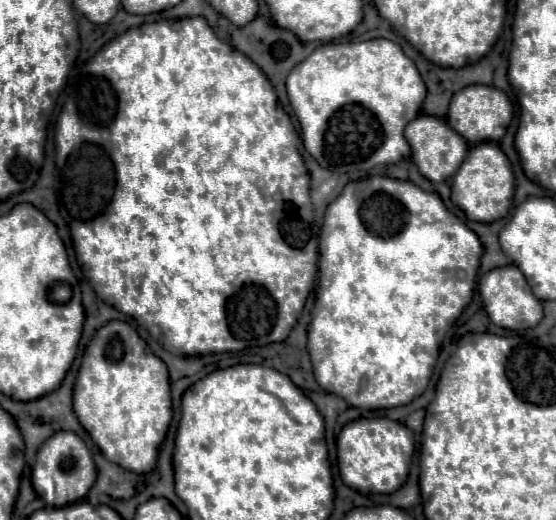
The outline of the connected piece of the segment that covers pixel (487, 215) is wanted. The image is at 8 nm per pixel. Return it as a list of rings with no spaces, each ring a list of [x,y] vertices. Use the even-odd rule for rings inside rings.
[[[494,143],[474,145],[470,149],[470,155],[466,157],[452,179],[452,195],[450,195],[452,203],[458,209],[462,209],[470,221],[492,223],[508,213],[512,195],[514,195],[514,175],[502,149]]]

